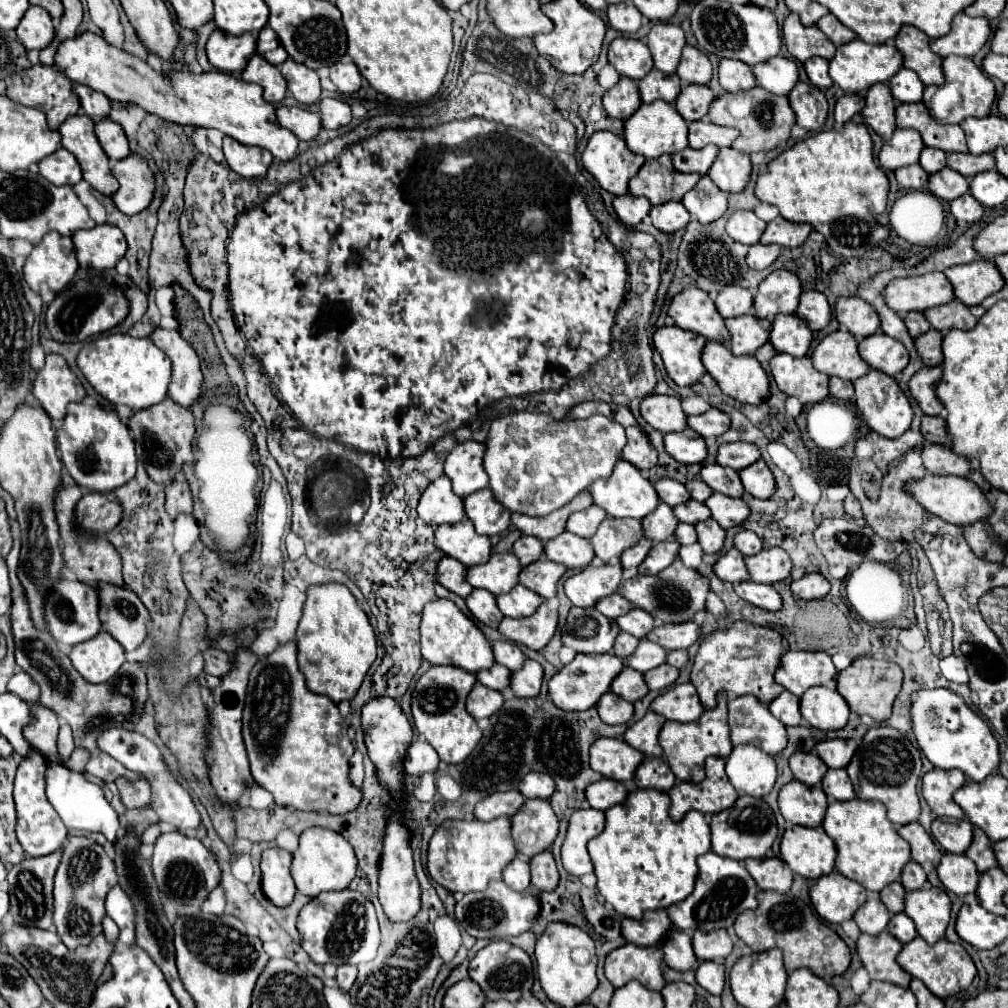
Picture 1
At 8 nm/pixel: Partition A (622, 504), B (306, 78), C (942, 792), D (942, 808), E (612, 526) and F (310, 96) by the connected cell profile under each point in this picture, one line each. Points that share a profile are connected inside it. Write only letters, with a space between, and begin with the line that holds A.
A
B F
C D
E

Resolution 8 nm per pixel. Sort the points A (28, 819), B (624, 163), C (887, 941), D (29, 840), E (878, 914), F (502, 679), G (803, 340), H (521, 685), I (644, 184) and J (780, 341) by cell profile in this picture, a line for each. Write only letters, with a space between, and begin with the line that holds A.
A D
B
C
E
F
G J
H
I

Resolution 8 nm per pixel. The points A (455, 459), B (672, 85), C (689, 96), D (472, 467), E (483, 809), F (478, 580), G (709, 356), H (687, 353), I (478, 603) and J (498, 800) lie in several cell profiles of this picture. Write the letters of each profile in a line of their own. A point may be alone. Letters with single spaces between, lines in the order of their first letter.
A D
B
C
E J
F
G
H
I

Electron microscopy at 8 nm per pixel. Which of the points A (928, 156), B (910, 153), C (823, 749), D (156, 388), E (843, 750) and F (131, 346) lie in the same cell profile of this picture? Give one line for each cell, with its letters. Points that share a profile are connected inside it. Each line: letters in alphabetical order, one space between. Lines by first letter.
A
B
C E
D F

